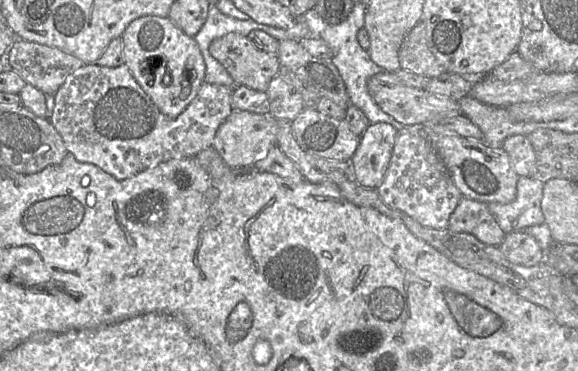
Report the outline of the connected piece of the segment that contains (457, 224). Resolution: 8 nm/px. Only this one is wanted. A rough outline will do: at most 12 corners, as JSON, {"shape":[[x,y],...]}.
{"shape":[[462,197],[449,218],[452,232],[499,246],[505,233],[488,203]]}

